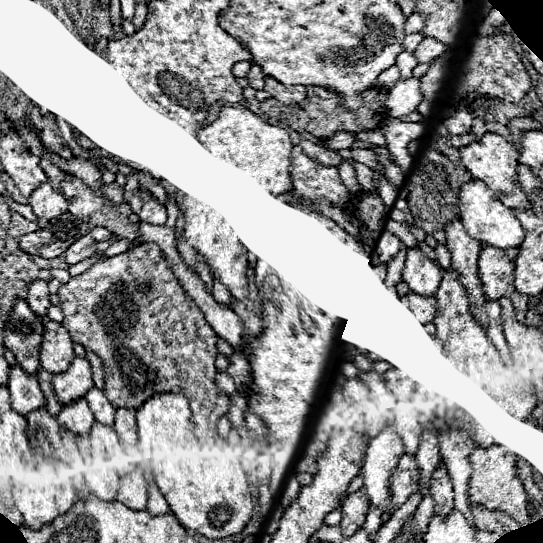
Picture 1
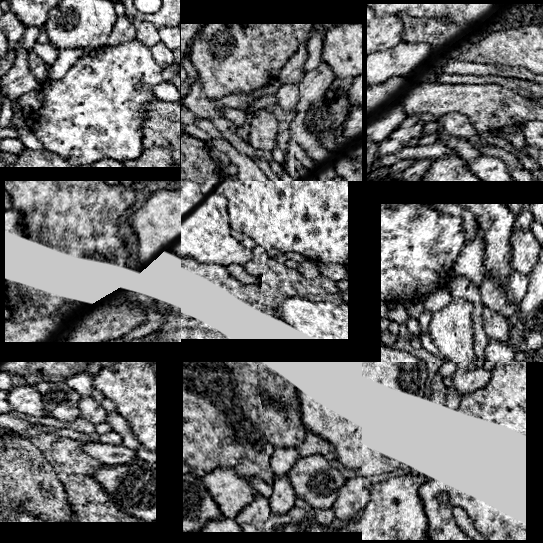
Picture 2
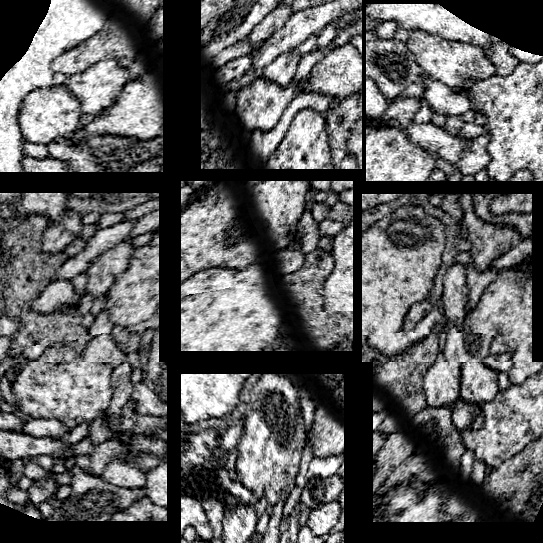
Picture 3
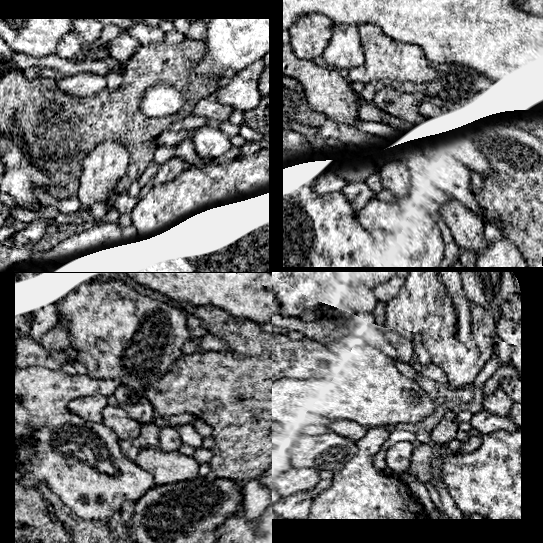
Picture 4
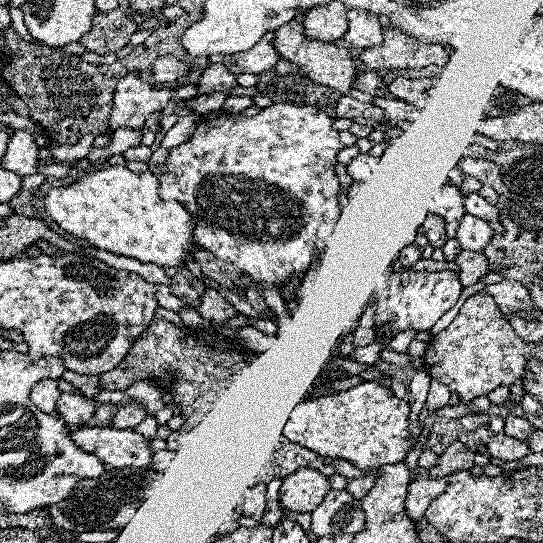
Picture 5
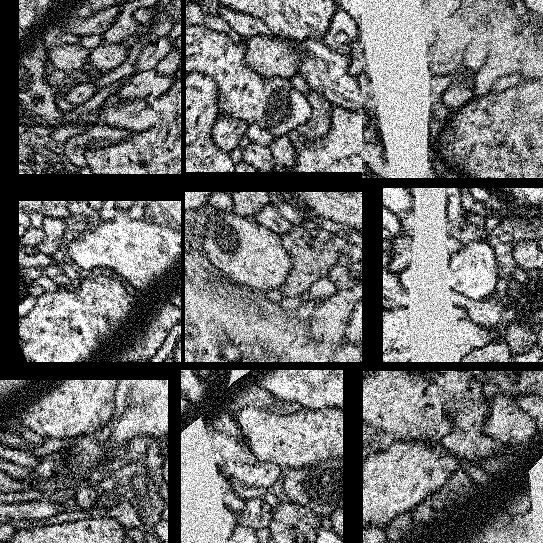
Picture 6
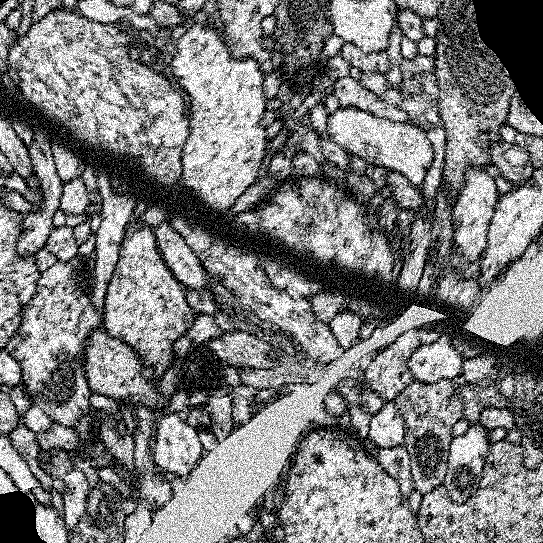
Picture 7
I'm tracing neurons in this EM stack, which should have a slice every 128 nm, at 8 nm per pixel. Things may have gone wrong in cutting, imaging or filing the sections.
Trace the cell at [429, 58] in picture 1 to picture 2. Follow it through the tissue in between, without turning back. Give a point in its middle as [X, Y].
[174, 38]

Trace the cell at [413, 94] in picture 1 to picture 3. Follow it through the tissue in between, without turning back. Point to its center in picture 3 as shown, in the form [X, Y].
[106, 270]

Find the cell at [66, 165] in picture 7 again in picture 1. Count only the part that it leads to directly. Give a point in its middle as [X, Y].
[18, 154]

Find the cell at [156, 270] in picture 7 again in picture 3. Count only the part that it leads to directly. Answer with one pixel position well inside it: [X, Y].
[396, 261]

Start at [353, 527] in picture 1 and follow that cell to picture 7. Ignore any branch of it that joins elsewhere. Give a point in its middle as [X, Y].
[387, 373]

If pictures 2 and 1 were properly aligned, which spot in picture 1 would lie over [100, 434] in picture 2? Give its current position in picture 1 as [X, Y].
[50, 272]

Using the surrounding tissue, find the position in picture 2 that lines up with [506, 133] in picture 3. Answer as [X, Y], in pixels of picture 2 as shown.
[494, 396]

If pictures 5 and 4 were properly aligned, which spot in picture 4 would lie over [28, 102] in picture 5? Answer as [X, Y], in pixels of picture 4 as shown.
[7, 137]

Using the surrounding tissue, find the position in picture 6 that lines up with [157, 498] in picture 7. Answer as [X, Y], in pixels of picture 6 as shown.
[513, 311]

